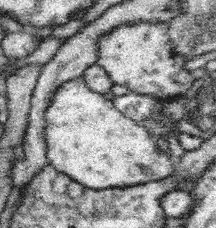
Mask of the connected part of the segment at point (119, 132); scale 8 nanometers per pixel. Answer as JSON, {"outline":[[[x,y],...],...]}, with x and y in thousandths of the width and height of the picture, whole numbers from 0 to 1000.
{"outline":[[[384,338],[296,360],[245,412],[227,474],[199,500],[208,522],[208,658],[236,724],[264,746],[319,763],[417,829],[486,829],[648,811],[699,794],[745,794],[792,776],[815,702],[736,658],[727,623],[685,596],[671,561],[579,509],[514,439],[421,395]]]}

